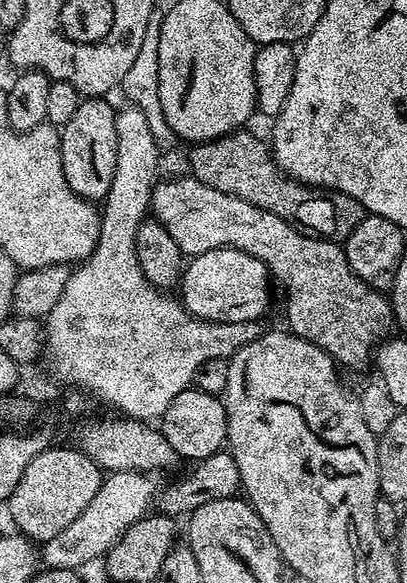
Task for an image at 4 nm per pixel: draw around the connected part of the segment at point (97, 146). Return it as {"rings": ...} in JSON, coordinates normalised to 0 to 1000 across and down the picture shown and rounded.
{"rings":[[[206,166],[197,173],[189,192],[170,204],[170,213],[150,220],[145,238],[150,240],[150,281],[160,288],[160,309],[170,309],[170,322],[189,329],[189,336],[211,340],[216,346],[233,350],[263,338],[268,316],[278,316],[278,295],[287,288],[287,206],[283,204],[285,184],[263,177],[260,166]]]}

